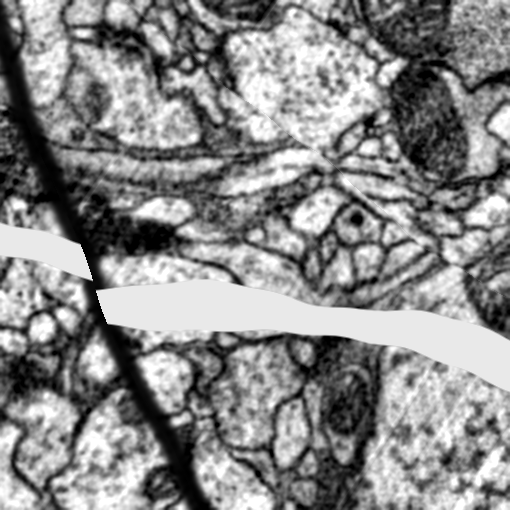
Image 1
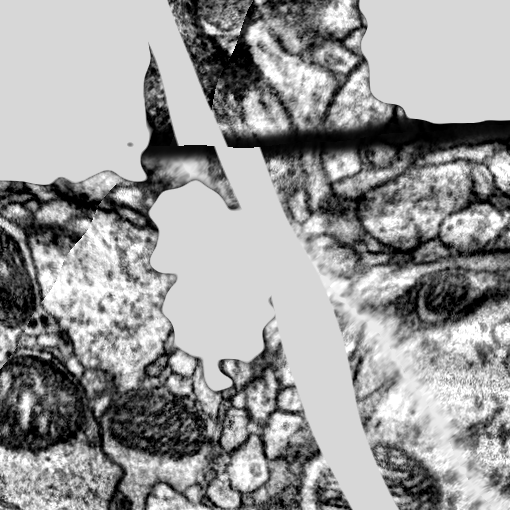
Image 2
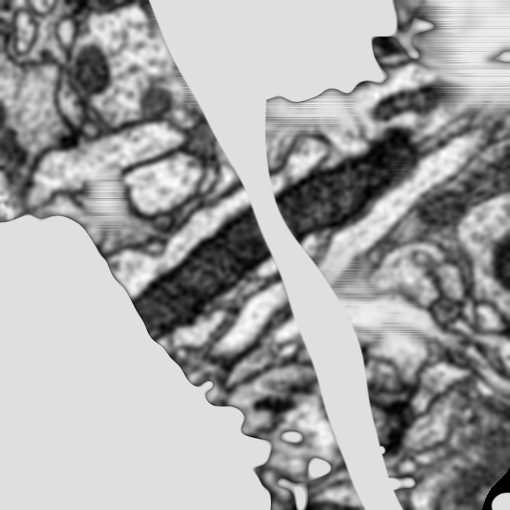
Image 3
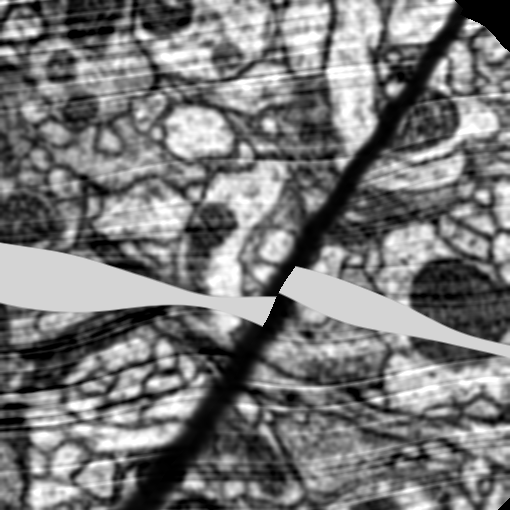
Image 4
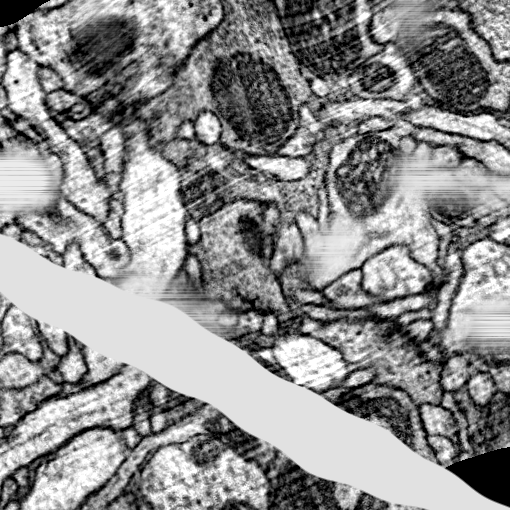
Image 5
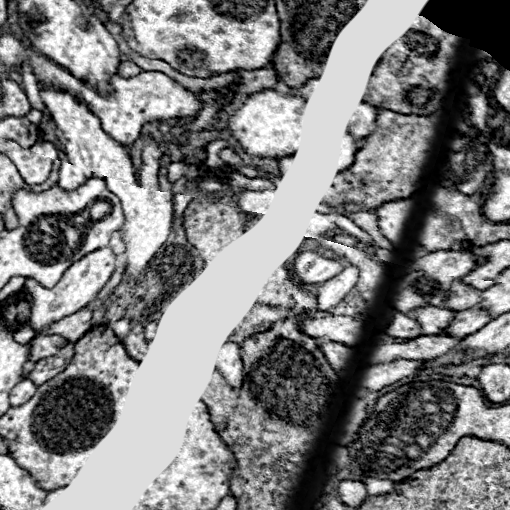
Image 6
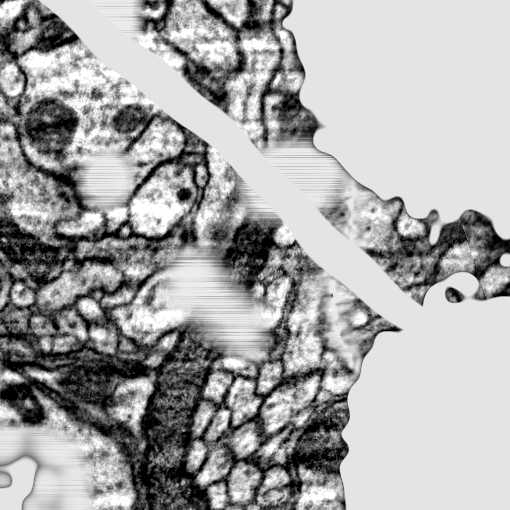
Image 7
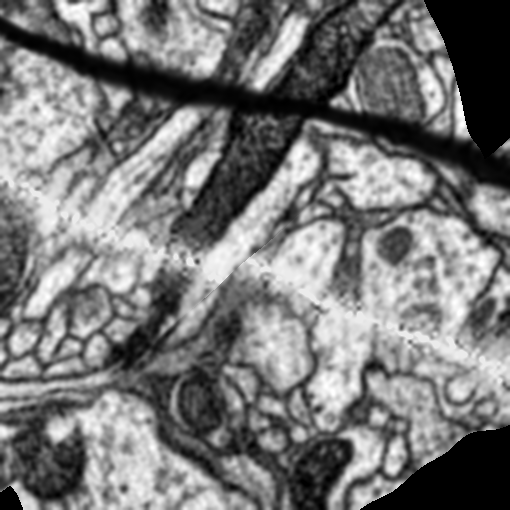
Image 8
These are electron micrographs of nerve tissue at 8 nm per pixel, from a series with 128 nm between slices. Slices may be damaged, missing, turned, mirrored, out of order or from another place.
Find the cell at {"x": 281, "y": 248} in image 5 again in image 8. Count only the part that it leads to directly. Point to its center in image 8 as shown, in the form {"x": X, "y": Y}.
{"x": 201, "y": 170}

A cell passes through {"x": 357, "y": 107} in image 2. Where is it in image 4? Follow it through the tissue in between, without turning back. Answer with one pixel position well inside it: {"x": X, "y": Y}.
{"x": 308, "y": 15}

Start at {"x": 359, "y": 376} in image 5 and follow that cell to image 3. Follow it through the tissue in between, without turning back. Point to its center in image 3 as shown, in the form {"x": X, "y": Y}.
{"x": 86, "y": 163}

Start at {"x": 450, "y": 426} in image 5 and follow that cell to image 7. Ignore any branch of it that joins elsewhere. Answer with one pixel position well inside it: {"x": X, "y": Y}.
{"x": 69, "y": 286}

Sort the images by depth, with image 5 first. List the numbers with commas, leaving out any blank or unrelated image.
5, 6, 4, 7, 3, 8, 1, 2

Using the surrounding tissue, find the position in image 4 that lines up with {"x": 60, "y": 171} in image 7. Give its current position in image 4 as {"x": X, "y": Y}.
{"x": 152, "y": 51}

